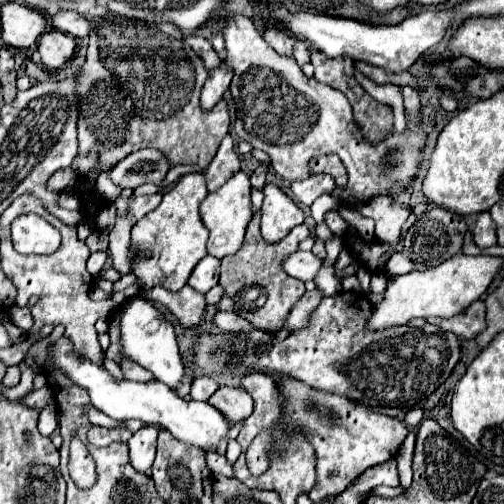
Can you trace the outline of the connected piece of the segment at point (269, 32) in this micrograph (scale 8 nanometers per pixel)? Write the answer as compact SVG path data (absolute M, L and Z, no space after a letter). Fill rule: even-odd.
M267 27L265 33L263 33L265 41L269 41L269 45L281 53L281 55L291 55L291 49L293 49L293 43L295 39L287 33L287 31L281 31L279 27Z

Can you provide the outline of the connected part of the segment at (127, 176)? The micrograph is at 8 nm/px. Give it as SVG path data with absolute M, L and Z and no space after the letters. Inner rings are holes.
M141 149L111 169L111 181L121 189L137 189L143 183L159 185L169 171L169 161L157 149Z

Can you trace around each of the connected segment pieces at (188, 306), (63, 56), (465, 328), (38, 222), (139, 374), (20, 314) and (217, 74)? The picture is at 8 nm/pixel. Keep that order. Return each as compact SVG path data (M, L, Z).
M189 285L177 293L171 293L163 287L153 287L151 291L145 291L145 299L153 299L165 305L185 329L197 329L203 323L207 307L205 295L193 291Z
M51 29L41 35L39 45L37 45L37 53L39 53L39 63L45 69L55 71L73 57L75 39L71 35L65 35L63 31Z
M475 301L461 315L448 319L429 317L426 321L443 327L443 331L453 331L461 339L473 339L477 333L485 329L485 305L483 301Z
M21 215L11 223L13 247L21 255L51 255L61 245L59 231L39 215Z
M121 361L121 371L125 375L125 379L131 379L131 381L151 381L153 375L149 371L145 371L143 367L139 367L137 363L131 363L131 361Z
M11 307L9 309L9 313L11 313L11 321L17 325L17 327L21 327L23 331L29 331L31 327L33 327L33 315L31 315L31 311L29 309L21 309L21 307Z
M227 65L209 69L209 77L201 91L201 107L203 109L211 109L223 97L223 93L229 89L231 77L233 77L233 69Z

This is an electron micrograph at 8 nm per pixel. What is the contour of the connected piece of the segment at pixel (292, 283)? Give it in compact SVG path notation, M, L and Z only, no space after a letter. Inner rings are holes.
M257 213L245 233L245 243L237 255L229 255L221 259L221 279L219 283L225 289L225 295L219 303L219 311L235 311L237 315L249 319L259 329L279 331L283 327L283 321L287 319L291 307L299 301L299 297L305 293L305 285L299 279L289 277L281 269L281 259L293 251L297 251L299 241L309 237L307 225L297 225L289 235L277 243L265 243L265 239L259 233L259 221L261 213Z

